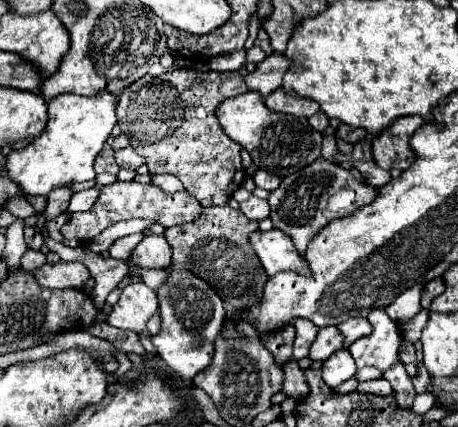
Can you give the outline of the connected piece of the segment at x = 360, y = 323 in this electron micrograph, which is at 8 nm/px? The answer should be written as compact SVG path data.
M364 317L348 319L346 323L340 323L340 325L338 325L338 329L340 329L340 331L344 333L344 337L346 337L344 347L350 347L350 343L354 343L356 339L366 337L366 335L370 335L370 333L372 333L372 325L370 325L370 321L368 321L368 319L364 319Z

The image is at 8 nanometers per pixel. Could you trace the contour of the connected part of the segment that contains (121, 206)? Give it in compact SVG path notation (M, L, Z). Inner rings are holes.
M116 181L112 185L102 187L98 201L94 203L96 207L84 213L72 213L70 219L62 225L60 233L64 235L64 239L78 239L78 241L90 241L96 235L100 235L106 227L124 221L124 219L134 219L134 217L142 217L142 219L152 219L160 225L166 227L166 221L170 221L172 225L182 225L182 223L190 223L194 219L198 219L202 207L200 203L188 195L186 191L180 191L176 195L166 195L162 193L154 183L150 185L142 185L136 181Z

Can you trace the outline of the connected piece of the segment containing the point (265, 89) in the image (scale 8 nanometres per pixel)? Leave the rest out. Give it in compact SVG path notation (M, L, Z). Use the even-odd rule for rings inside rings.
M272 53L264 61L256 63L252 73L246 75L246 85L250 91L258 91L264 97L282 85L282 77L290 67L290 59L282 53Z

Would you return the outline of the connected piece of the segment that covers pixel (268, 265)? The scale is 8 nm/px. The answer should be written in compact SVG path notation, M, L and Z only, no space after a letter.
M270 229L266 233L256 231L254 235L250 235L250 243L268 275L276 275L280 271L310 275L310 267L306 259L296 251L292 239L282 231L278 229Z

